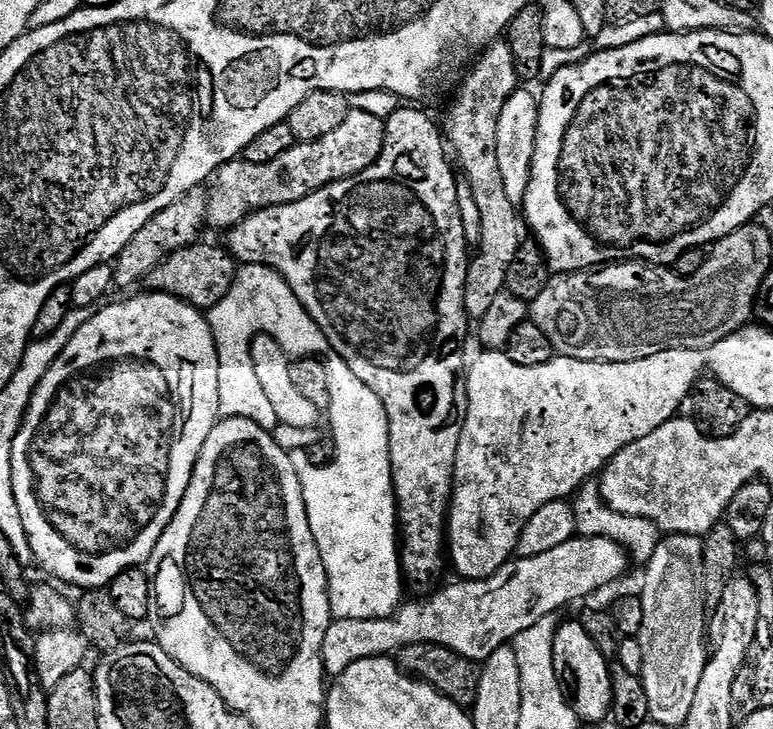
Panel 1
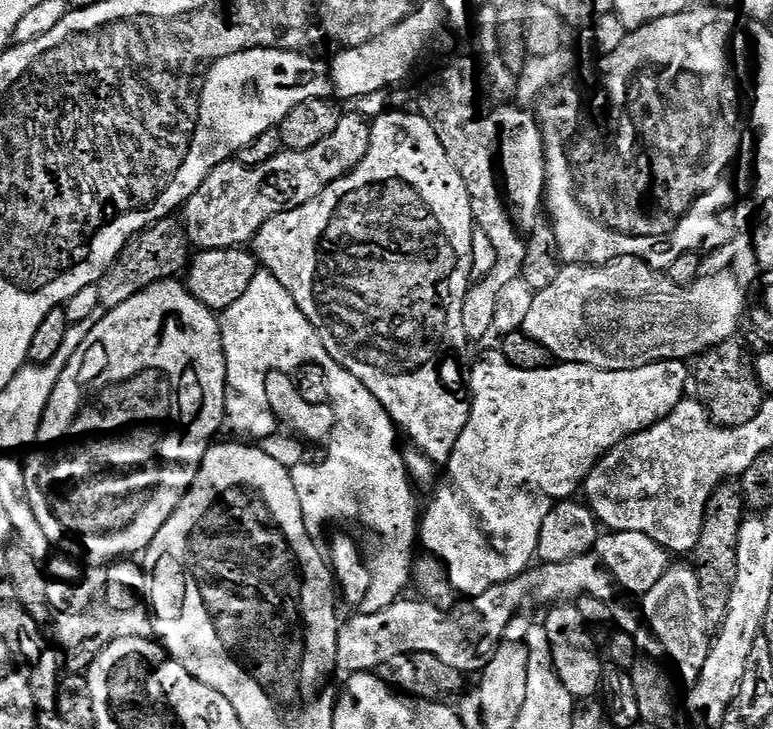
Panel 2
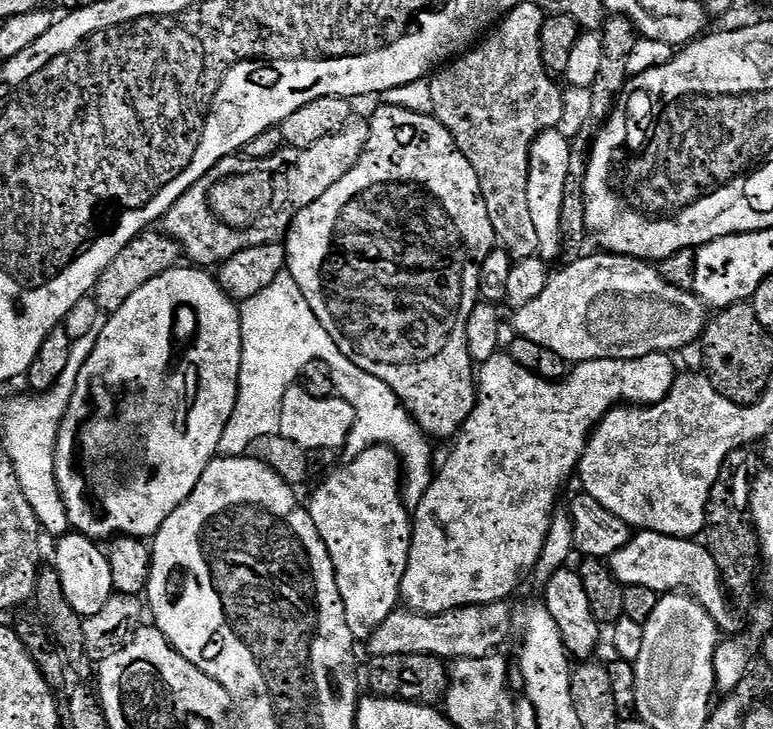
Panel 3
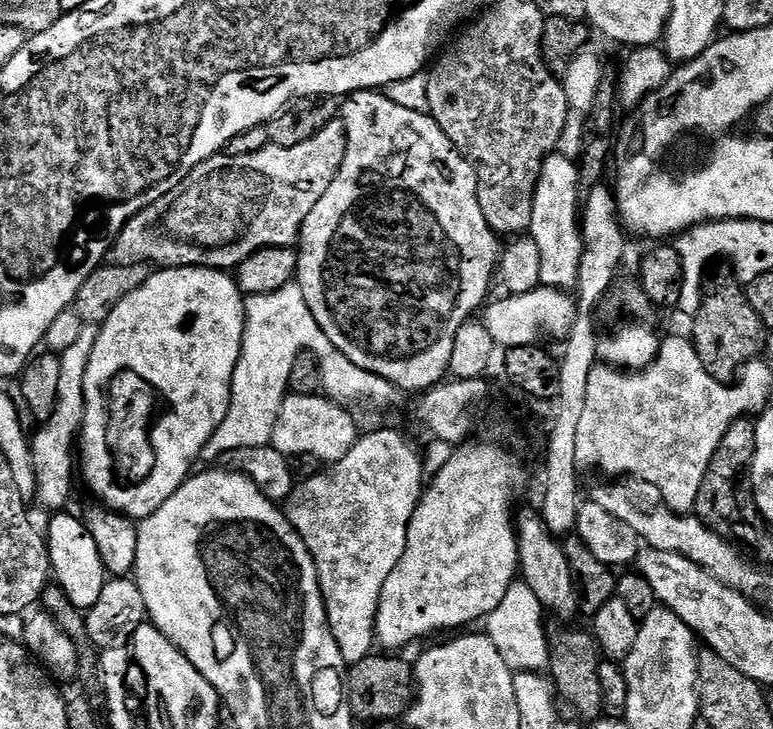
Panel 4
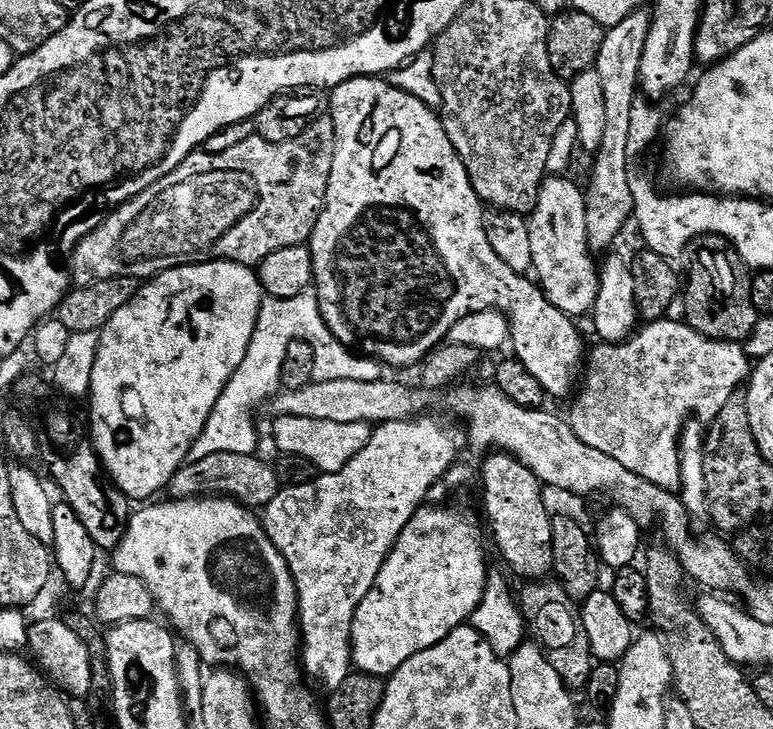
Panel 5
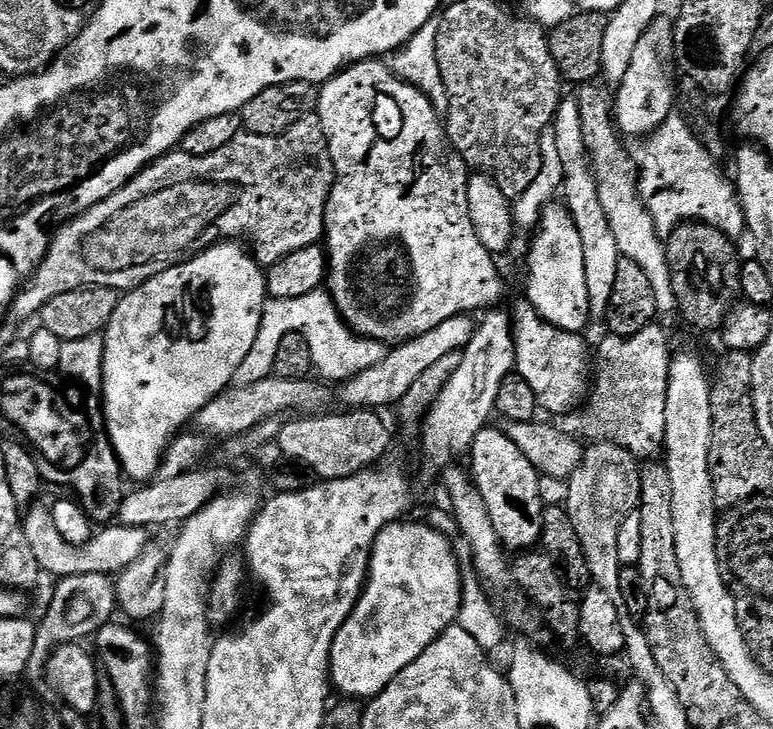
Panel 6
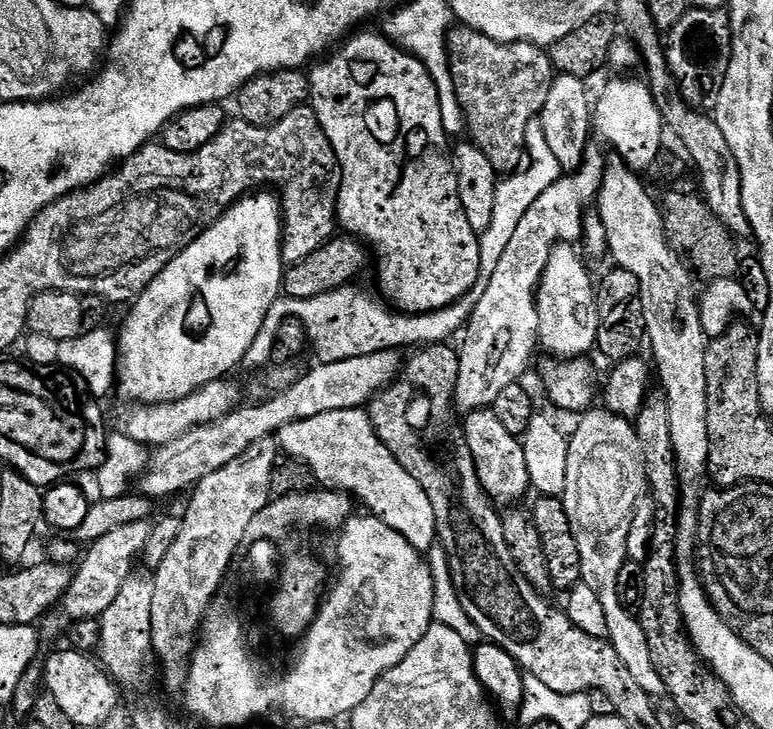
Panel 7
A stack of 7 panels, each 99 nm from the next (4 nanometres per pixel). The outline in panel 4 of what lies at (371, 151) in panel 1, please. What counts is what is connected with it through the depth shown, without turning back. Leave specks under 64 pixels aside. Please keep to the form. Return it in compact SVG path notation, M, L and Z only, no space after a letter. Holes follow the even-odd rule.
M337 118L306 142L298 142L298 146L287 148L269 143L267 148L254 154L221 154L203 160L182 183L170 190L170 194L155 200L150 207L126 222L114 241L115 263L122 268L134 262L151 261L160 268L232 270L263 248L293 247L299 241L300 227L306 222L306 214L310 214L310 210L318 206L318 198L330 190L330 182L334 182L342 166L347 141L344 121Z

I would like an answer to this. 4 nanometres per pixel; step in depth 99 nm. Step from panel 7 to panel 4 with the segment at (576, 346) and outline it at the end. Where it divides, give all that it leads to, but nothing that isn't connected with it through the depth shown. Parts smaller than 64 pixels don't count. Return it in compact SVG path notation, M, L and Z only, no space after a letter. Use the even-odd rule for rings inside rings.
M552 153L544 160L535 186L534 202L531 208L531 222L528 234L538 246L541 267L539 278L543 287L561 290L573 289L578 282L579 264L583 252L580 218L580 196L578 200L579 165L563 153Z

